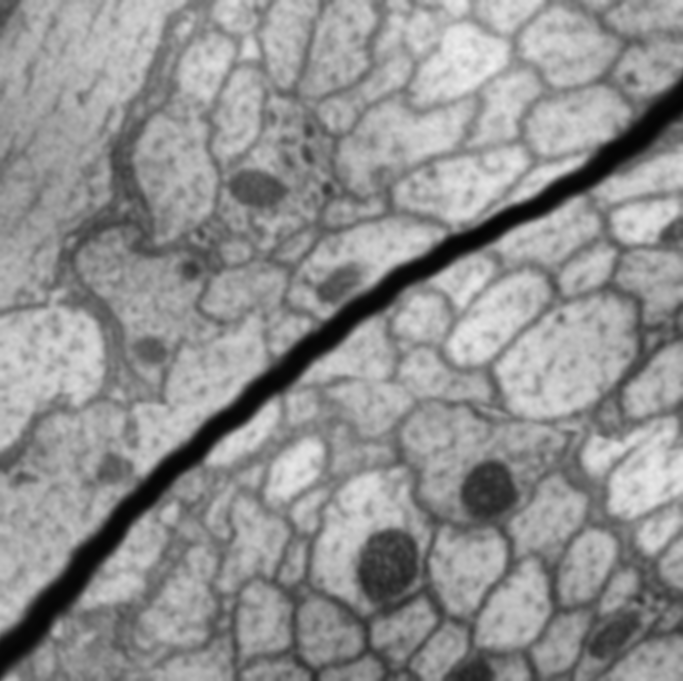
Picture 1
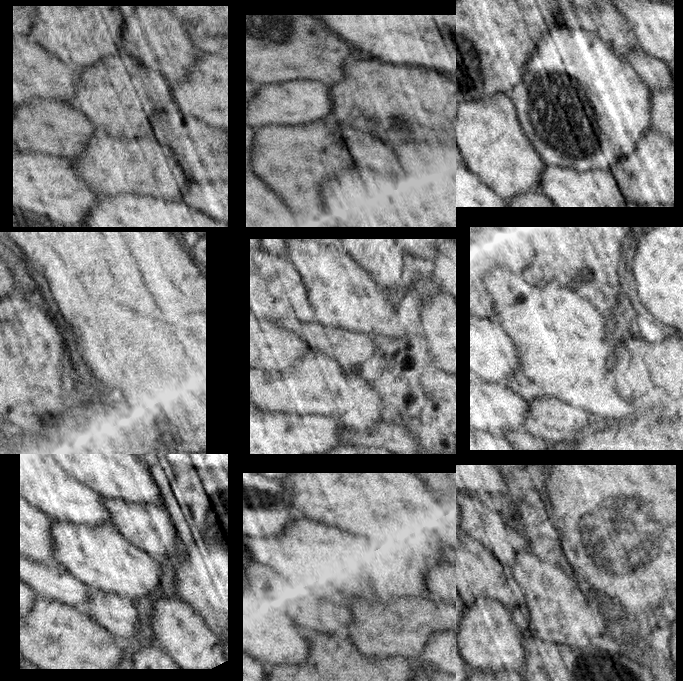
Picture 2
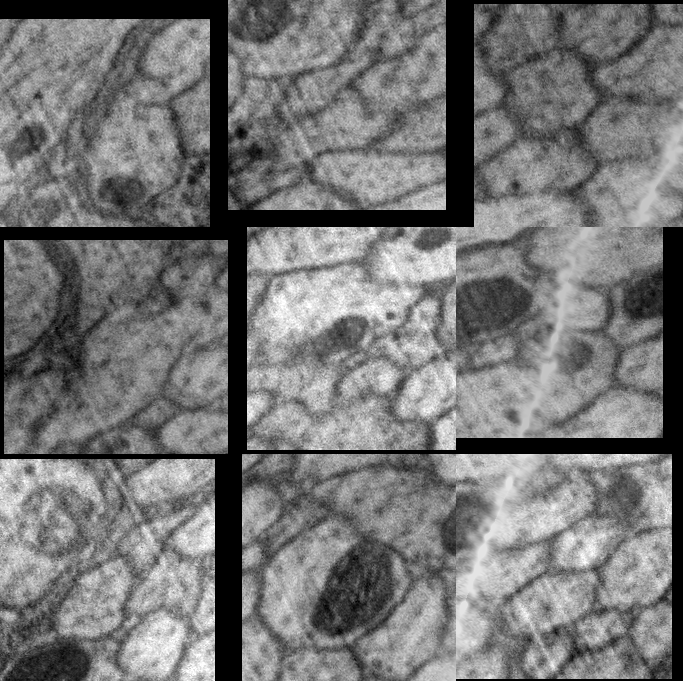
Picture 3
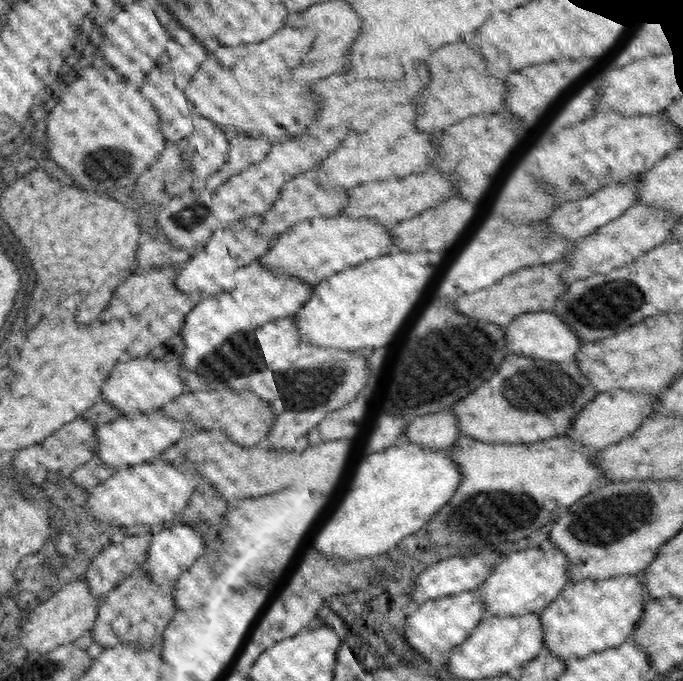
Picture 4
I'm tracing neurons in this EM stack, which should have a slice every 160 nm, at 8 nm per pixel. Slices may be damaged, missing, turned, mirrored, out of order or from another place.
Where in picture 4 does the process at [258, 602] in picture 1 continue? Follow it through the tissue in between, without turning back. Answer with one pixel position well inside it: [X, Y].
[124, 673]

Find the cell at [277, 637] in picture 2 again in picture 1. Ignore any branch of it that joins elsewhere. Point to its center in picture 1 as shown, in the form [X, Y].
[518, 297]

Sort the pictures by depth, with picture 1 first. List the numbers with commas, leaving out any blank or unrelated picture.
1, 2, 3, 4

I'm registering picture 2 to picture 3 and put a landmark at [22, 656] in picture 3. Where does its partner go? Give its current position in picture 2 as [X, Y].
[654, 670]

